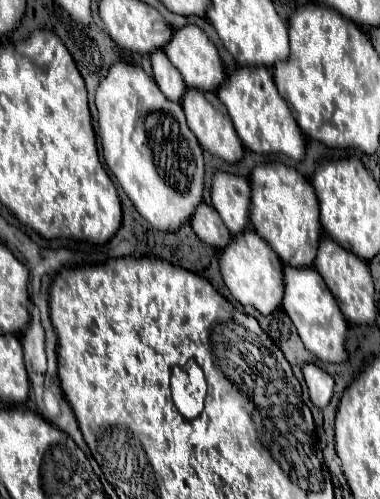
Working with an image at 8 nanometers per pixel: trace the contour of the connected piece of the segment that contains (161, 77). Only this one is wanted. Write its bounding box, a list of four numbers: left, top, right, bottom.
[149,52,185,102]

